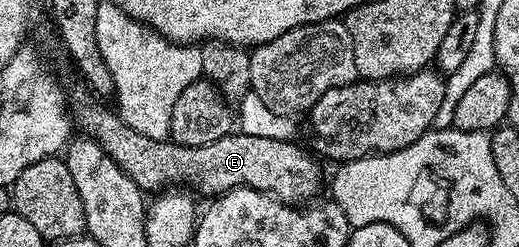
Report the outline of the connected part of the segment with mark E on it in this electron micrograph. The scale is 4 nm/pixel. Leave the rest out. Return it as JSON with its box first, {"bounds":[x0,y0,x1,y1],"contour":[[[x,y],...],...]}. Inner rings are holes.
{"bounds":[70,94,326,205],"contour":[[[91,94],[84,95],[70,107],[74,123],[85,136],[101,143],[110,157],[145,193],[160,193],[171,188],[171,183],[189,183],[207,197],[215,197],[235,187],[250,187],[265,191],[275,199],[289,205],[308,205],[317,198],[320,186],[325,186],[326,175],[320,168],[321,160],[307,146],[299,147],[296,141],[250,137],[233,133],[210,145],[184,147],[181,143],[151,140],[123,122],[111,106],[103,107]]]}

